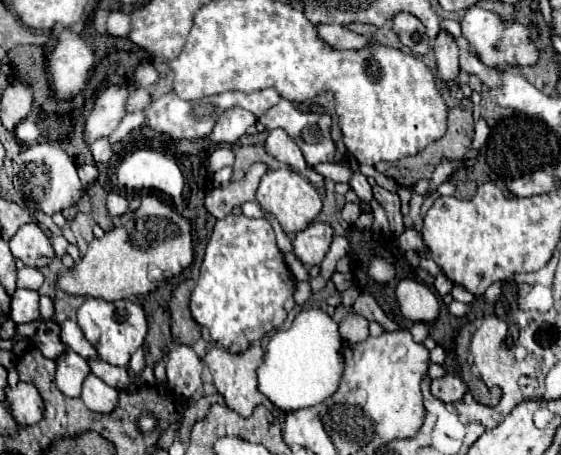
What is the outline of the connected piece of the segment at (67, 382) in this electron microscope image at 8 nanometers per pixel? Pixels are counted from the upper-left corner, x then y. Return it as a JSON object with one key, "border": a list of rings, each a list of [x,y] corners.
{"border":[[[64,351],[56,359],[56,385],[68,397],[78,397],[84,377],[90,373],[88,361],[74,351]]]}

